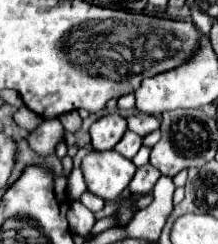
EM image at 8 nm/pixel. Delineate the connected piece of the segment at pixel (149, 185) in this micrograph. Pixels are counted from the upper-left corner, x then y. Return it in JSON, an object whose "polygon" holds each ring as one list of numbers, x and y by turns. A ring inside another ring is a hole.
{"polygon":[[147,163,147,165,143,165,143,167,137,169,135,177,129,183,129,191,133,195,147,195,147,193,153,191,153,187,155,187,155,183,157,183,159,177,161,177,161,173,153,165]]}

